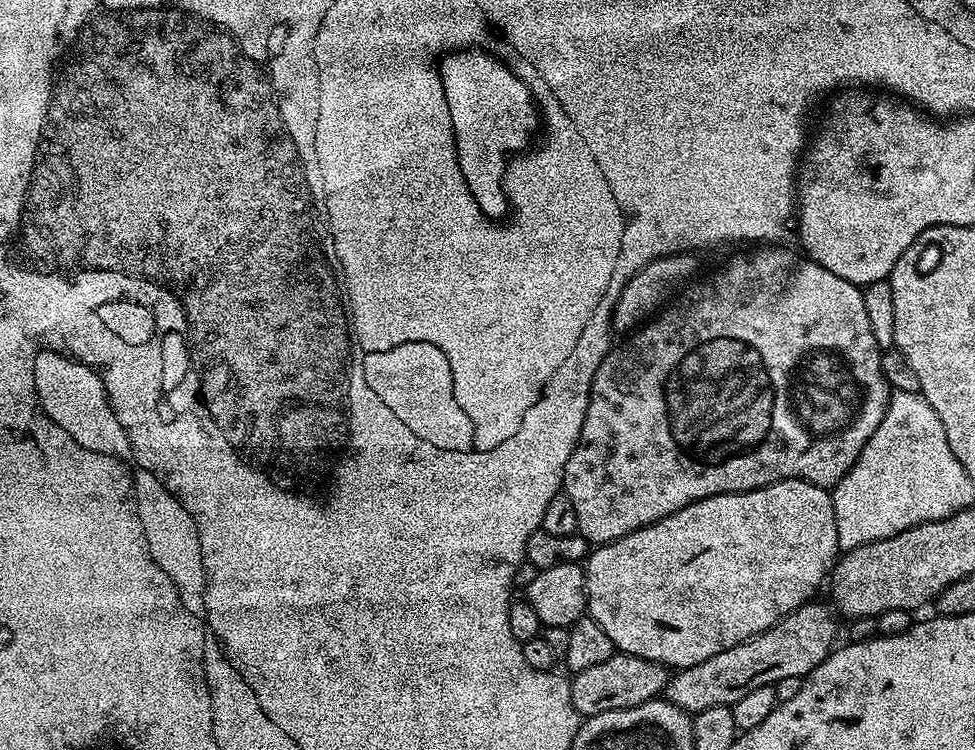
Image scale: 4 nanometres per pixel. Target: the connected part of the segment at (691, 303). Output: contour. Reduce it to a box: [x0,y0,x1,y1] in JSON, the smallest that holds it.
[562,246,890,546]

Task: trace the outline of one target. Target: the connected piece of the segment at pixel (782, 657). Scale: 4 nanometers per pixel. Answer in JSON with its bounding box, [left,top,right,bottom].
[666,602,837,714]

